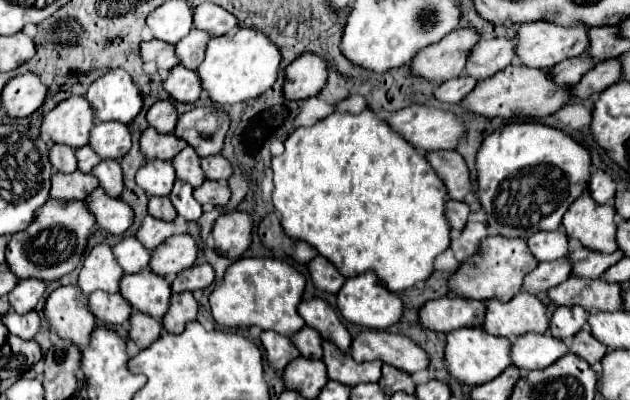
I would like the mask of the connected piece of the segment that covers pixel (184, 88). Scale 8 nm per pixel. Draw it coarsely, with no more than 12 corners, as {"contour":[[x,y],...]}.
{"contour":[[171,68],[163,88],[171,100],[193,104],[201,94],[197,72]]}

